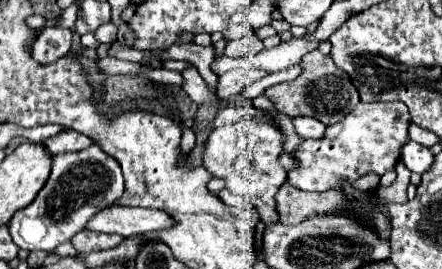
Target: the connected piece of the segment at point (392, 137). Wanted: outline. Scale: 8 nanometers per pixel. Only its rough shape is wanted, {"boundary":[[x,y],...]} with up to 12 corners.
{"boundary":[[400,101],[358,103],[294,151],[300,191],[394,169],[408,143]]}

